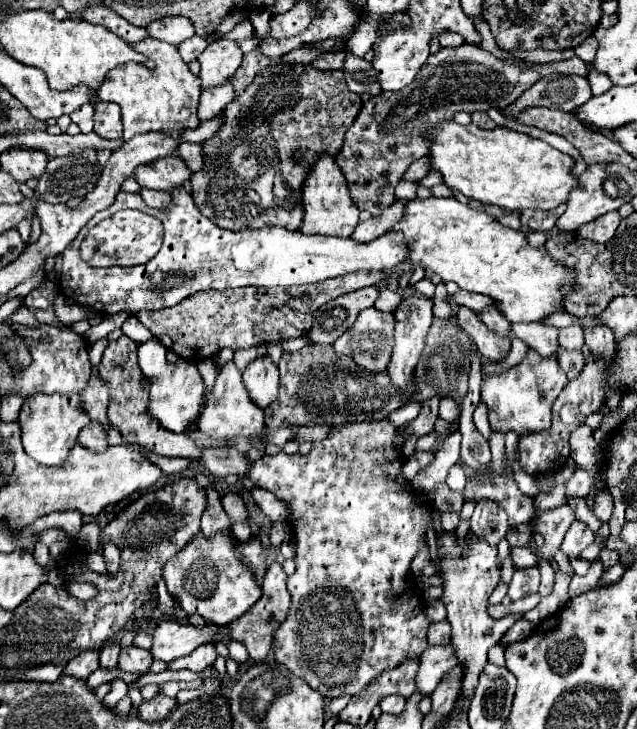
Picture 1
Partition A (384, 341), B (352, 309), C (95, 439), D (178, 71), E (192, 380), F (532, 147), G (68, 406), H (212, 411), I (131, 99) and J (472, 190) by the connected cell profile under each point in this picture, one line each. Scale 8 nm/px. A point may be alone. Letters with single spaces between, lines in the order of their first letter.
A
B
C
D I
E
F J
G
H

